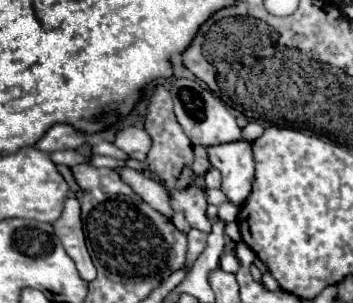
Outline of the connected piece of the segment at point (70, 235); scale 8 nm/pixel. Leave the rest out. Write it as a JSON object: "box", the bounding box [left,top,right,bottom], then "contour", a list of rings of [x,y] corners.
{"box":[54,197,96,281],"contour":[[[70,197],[66,199],[64,211],[60,219],[54,223],[56,237],[60,239],[66,253],[74,259],[76,269],[84,281],[92,281],[96,277],[96,267],[92,265],[92,259],[88,255],[84,233],[82,233],[82,221],[80,221],[80,201]]]}

